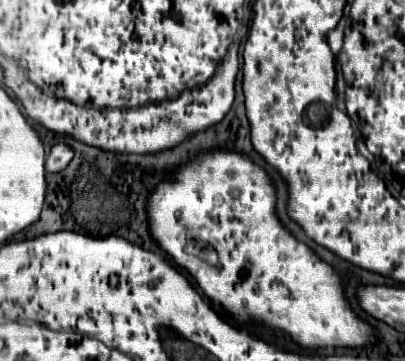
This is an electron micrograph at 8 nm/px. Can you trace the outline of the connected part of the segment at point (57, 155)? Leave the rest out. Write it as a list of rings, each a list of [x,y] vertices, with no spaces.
[[[56,143],[50,155],[46,157],[46,173],[60,173],[70,163],[72,157],[74,157],[74,151],[66,143]]]

